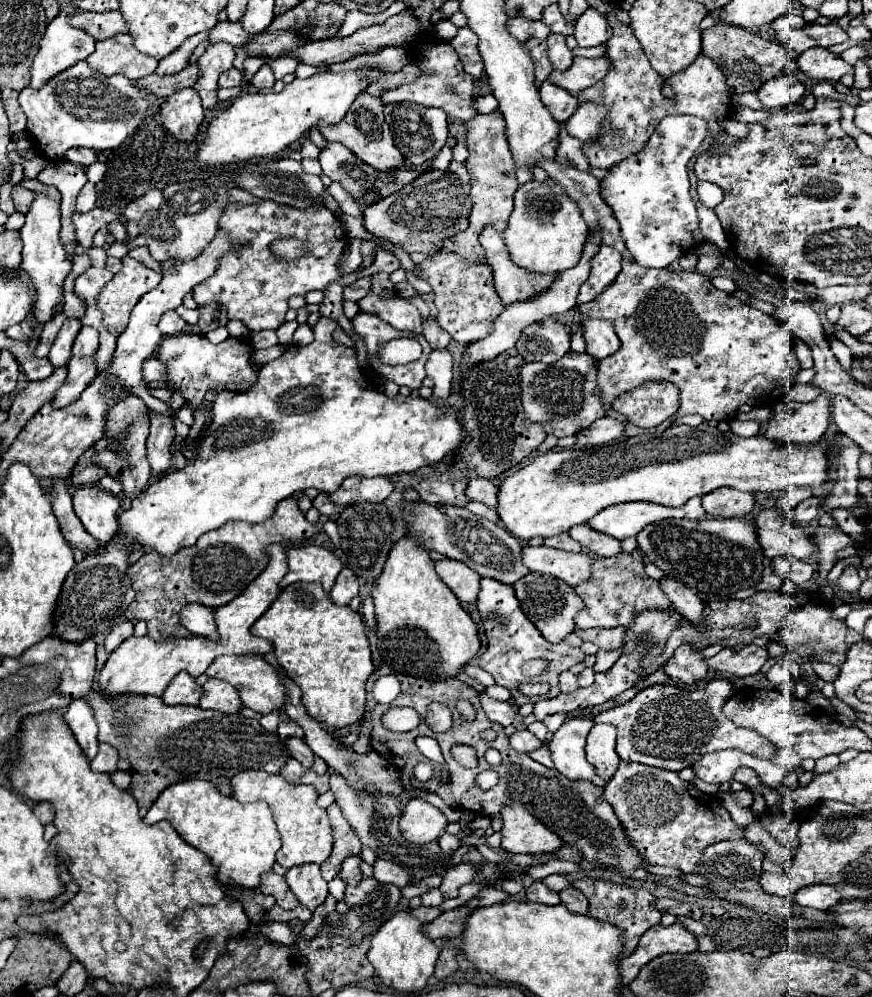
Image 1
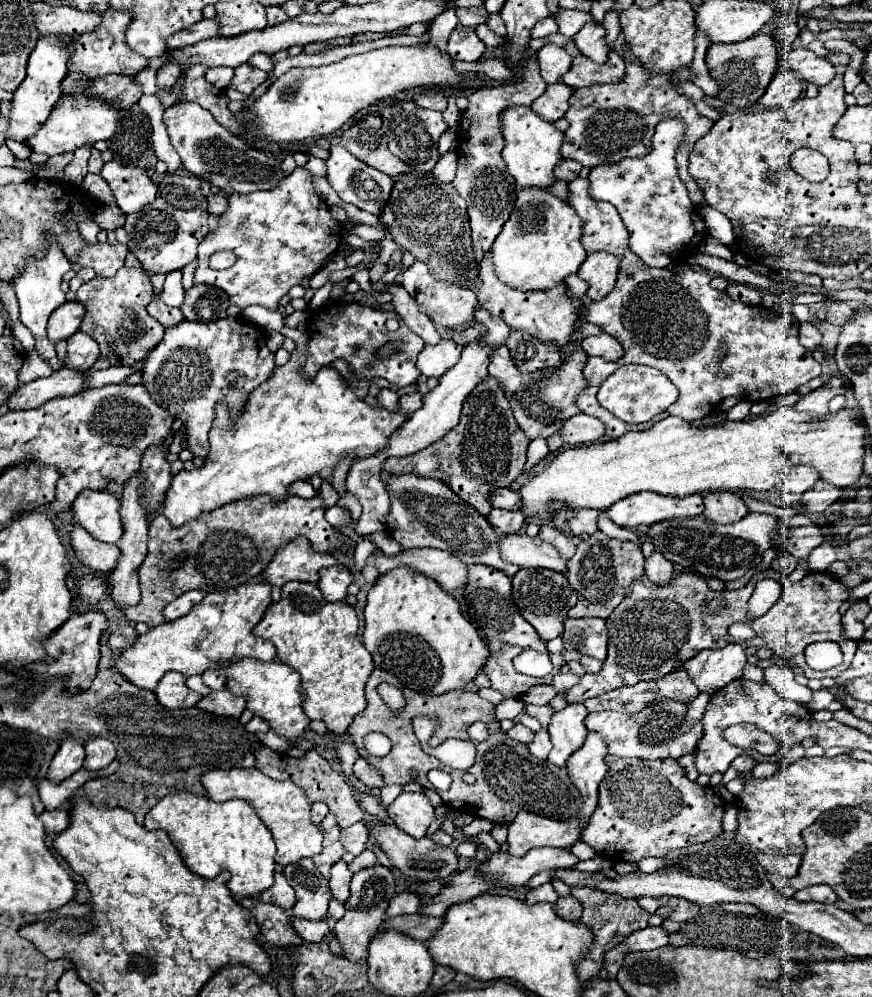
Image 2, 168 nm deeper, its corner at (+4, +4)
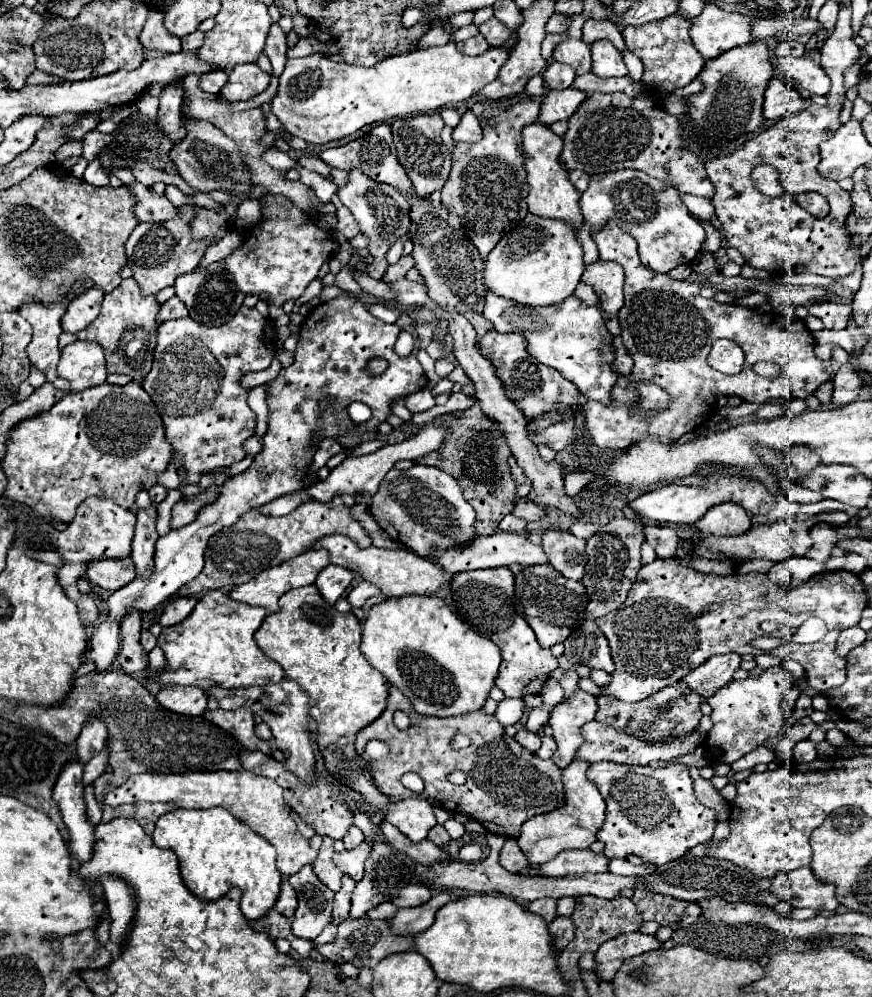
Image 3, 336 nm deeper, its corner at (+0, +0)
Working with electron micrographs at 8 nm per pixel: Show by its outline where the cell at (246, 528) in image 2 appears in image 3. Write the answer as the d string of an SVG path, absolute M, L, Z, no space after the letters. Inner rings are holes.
M336 495L330 503L318 503L318 501L306 501L292 513L284 517L264 517L258 513L258 509L250 509L246 515L238 519L236 525L230 525L222 531L218 531L206 549L206 565L202 573L186 583L178 595L180 597L198 597L206 591L220 589L230 591L232 587L246 583L254 579L258 573L280 565L282 561L288 561L302 551L308 551L320 537L342 533L354 539L360 547L370 547L372 539L366 533L366 529L352 517L350 507L344 505L342 497Z

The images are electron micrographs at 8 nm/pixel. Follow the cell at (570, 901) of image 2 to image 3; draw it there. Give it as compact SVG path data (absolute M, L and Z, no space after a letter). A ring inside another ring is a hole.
M556 917L550 925L548 931L554 939L554 951L562 951L574 937L574 923L570 917Z

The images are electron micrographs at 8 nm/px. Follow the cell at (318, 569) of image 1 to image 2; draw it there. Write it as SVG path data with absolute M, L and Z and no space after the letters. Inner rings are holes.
M304 537L290 541L286 547L278 549L270 565L264 569L264 579L272 583L272 599L278 601L280 587L288 581L310 581L320 579L320 569L336 565L332 553L316 553Z

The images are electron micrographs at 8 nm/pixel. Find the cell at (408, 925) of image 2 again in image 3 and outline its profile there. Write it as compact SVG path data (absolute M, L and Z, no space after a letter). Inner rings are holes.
M348 917L346 921L342 921L338 925L338 933L336 933L336 939L328 945L320 945L316 947L326 959L342 965L342 963L352 963L356 965L358 969L362 967L368 967L368 969L374 969L384 957L390 957L394 953L404 953L404 951L410 951L412 949L412 937L396 937L390 933L390 927L386 921L374 921L374 919L368 919L368 917L362 917L362 919L352 919Z

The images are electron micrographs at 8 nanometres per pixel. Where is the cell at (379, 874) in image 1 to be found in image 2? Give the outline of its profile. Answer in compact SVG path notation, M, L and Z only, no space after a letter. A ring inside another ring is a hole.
M366 849L366 851L362 851L348 867L350 867L350 871L352 873L356 873L356 871L362 871L362 869L368 869L368 867L374 867L376 865L376 855L370 851L370 849Z

